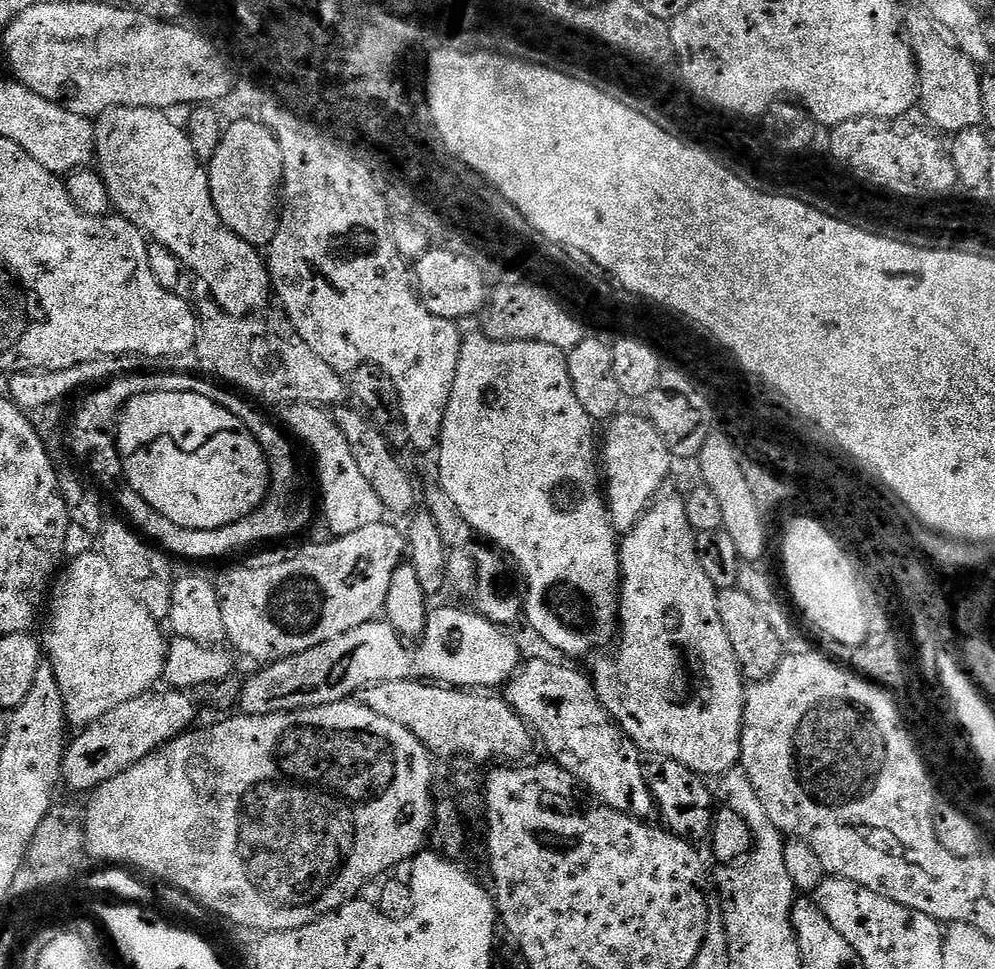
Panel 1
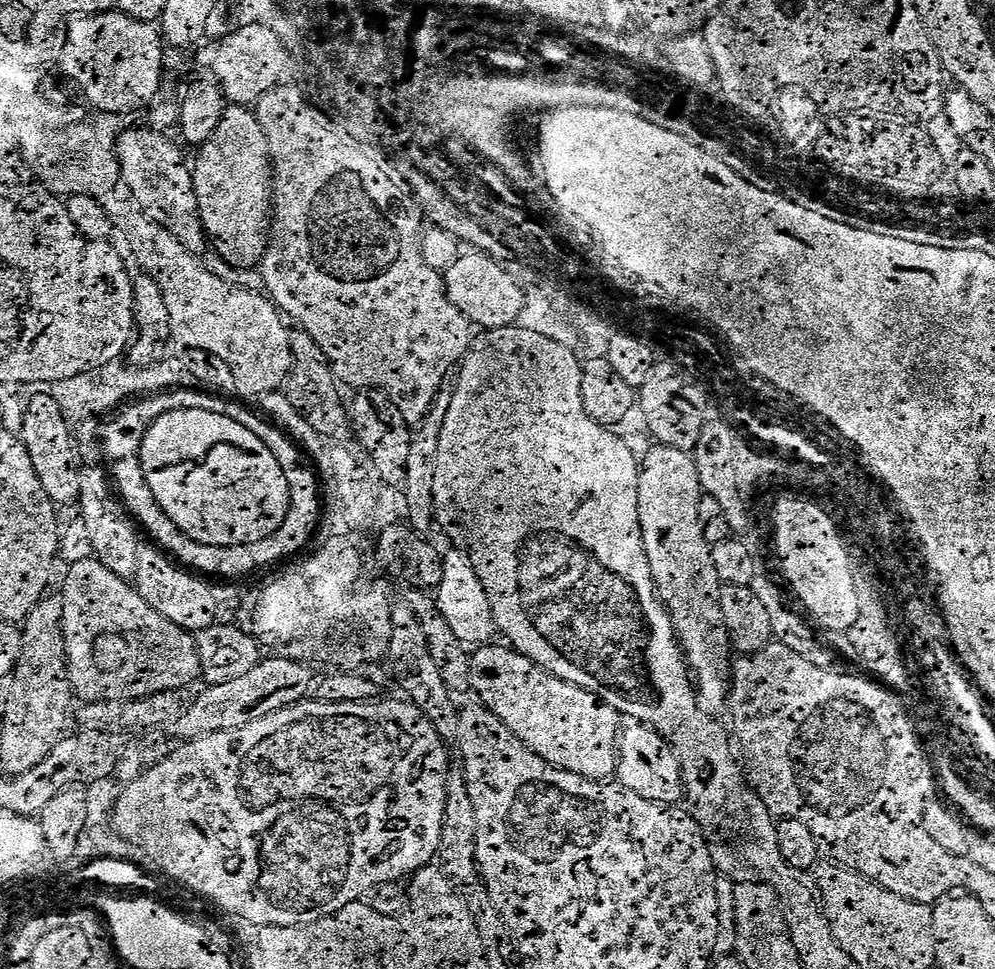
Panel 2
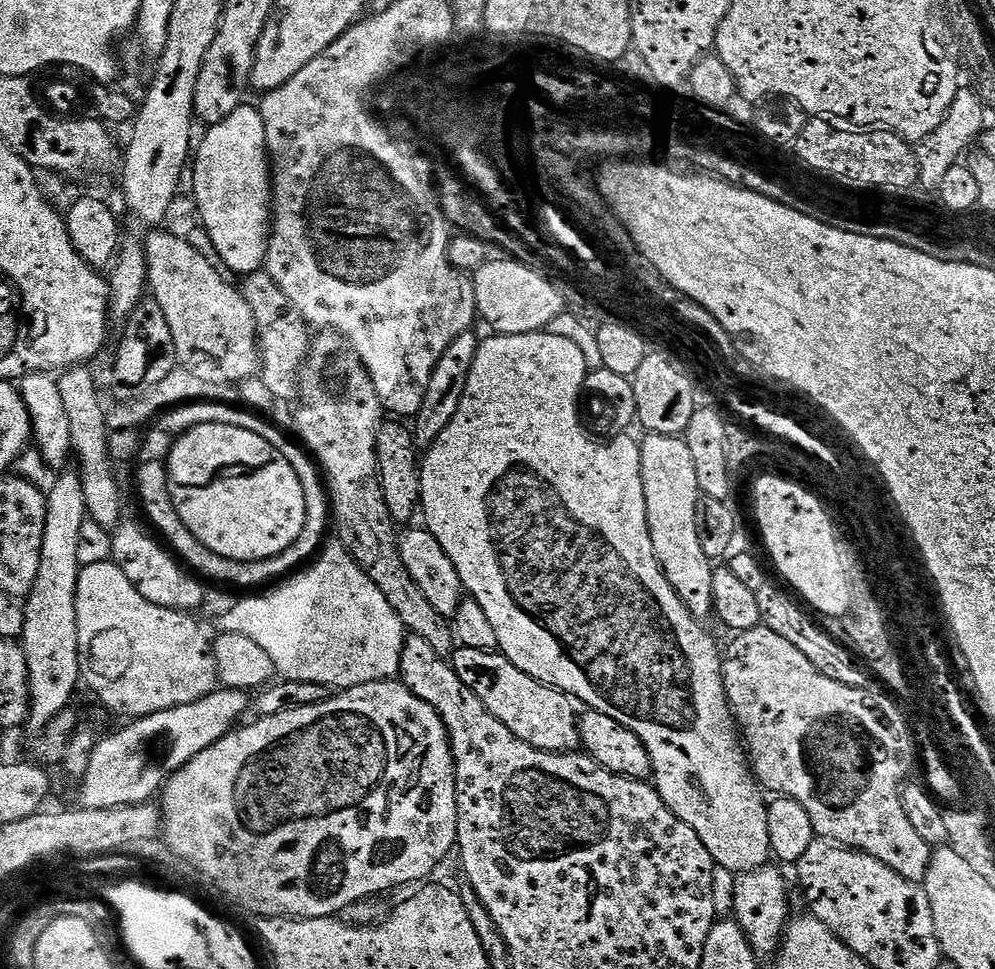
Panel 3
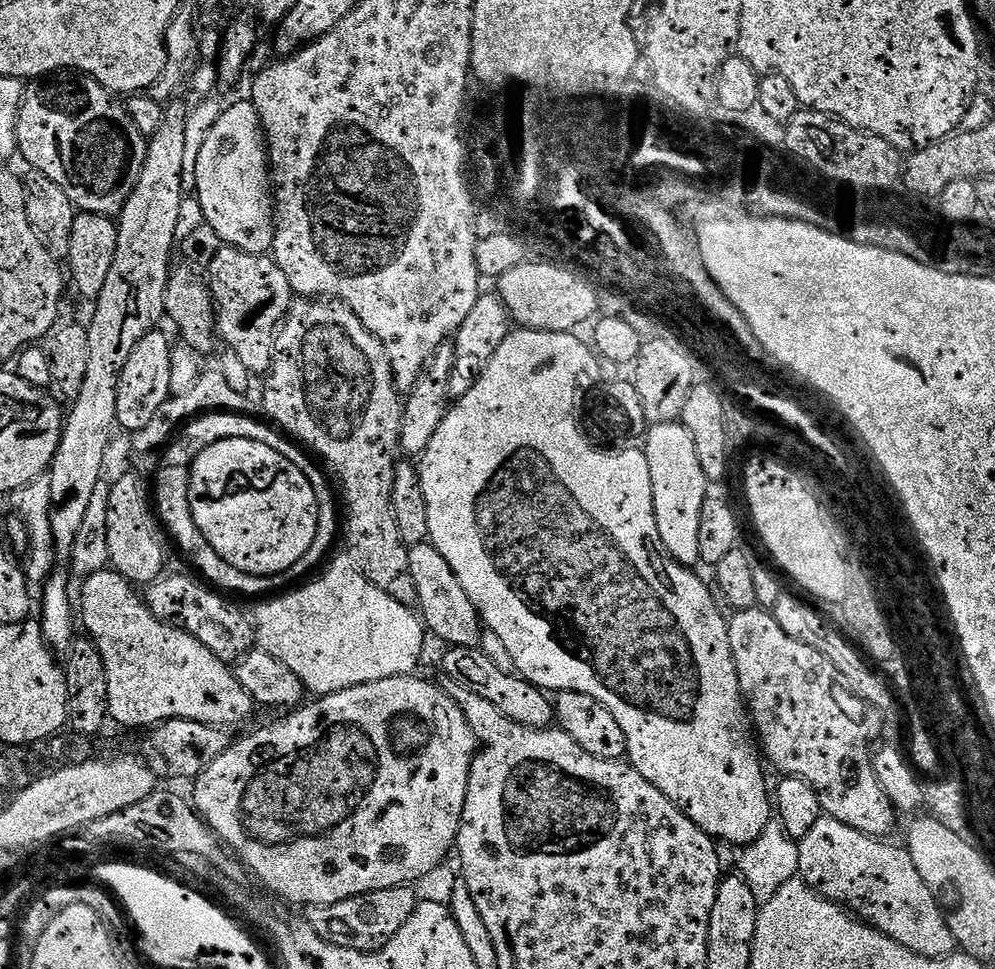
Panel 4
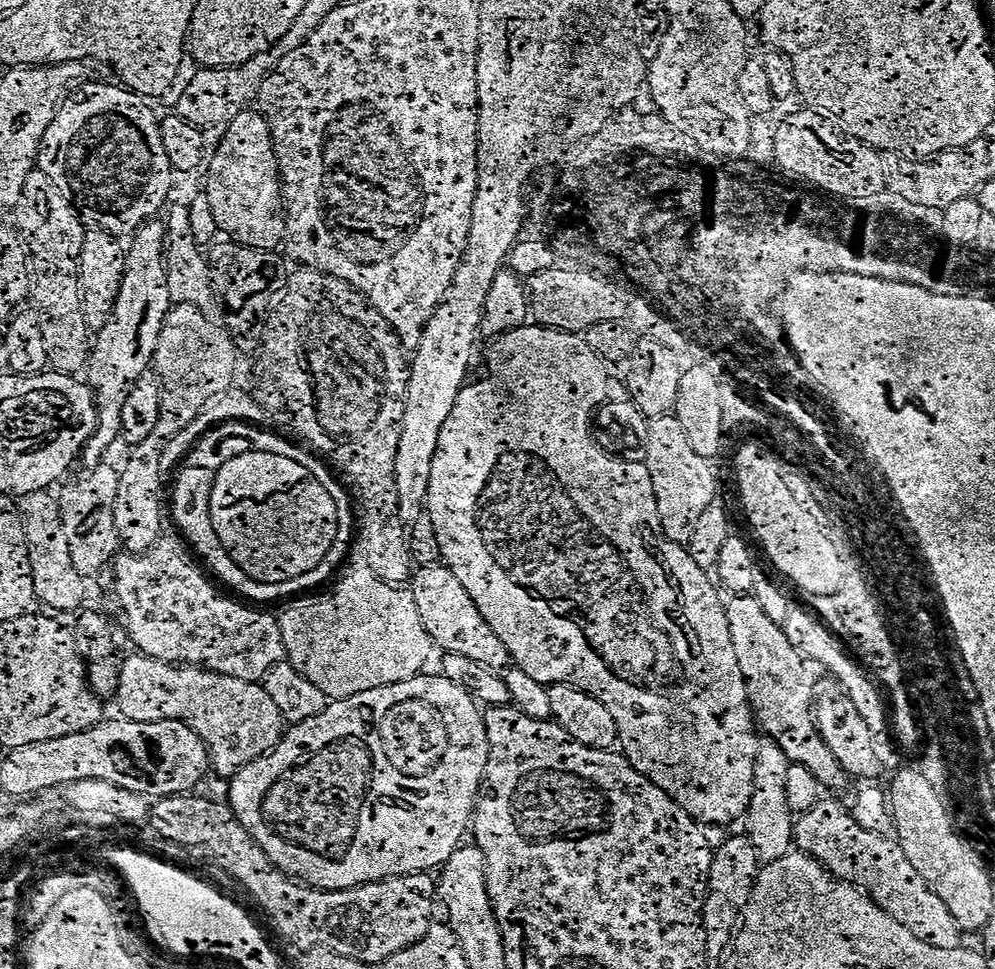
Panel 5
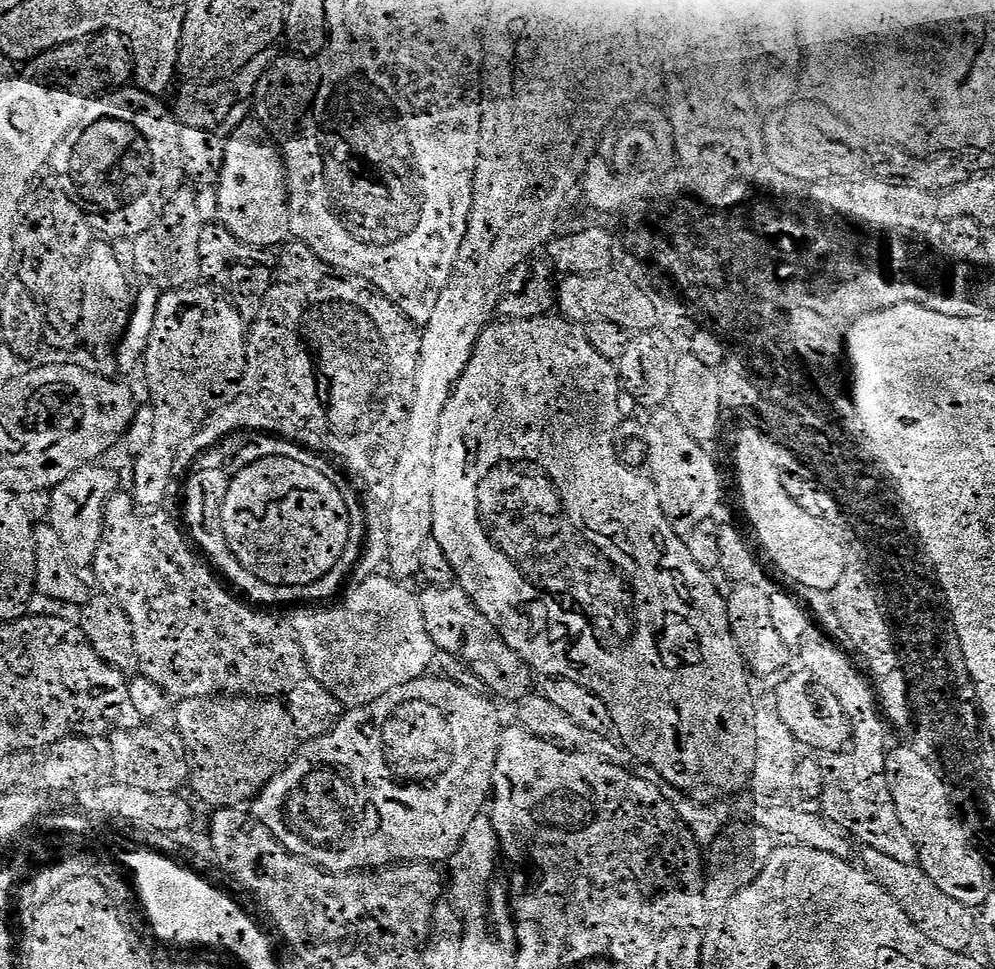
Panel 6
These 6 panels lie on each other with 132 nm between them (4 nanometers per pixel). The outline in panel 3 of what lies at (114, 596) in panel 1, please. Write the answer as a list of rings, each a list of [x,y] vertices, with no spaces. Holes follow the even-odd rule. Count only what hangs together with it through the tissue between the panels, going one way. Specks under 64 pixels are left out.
[[[111,560],[106,562],[94,562],[94,566],[86,566],[81,568],[80,577],[78,578],[78,590],[76,591],[76,613],[78,614],[78,646],[80,647],[80,674],[83,683],[92,687],[92,692],[109,708],[112,712],[117,712],[120,716],[128,716],[124,718],[139,718],[141,716],[149,716],[150,714],[158,714],[162,710],[170,710],[174,706],[186,706],[190,702],[198,702],[202,698],[206,698],[211,692],[217,691],[218,681],[216,679],[216,659],[212,653],[213,641],[208,640],[206,633],[200,629],[200,624],[195,619],[195,615],[187,612],[175,612],[169,608],[162,606],[154,606],[154,602],[150,602],[146,598],[142,598],[142,594],[138,594],[138,590],[134,586],[134,582],[130,582],[130,578],[126,578],[126,574],[122,568],[113,564]]]

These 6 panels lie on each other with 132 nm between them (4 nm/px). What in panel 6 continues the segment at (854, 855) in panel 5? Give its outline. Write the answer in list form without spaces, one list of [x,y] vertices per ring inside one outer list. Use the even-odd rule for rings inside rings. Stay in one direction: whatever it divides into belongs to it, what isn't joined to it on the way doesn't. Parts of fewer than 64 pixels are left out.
[[[864,848],[858,856],[859,863],[872,879],[879,882],[884,889],[906,910],[910,922],[930,938],[938,946],[955,952],[968,952],[972,943],[978,940],[978,916],[973,909],[962,902],[950,898],[936,883],[921,870],[919,863],[907,864],[889,858],[886,854],[878,854],[878,850]]]

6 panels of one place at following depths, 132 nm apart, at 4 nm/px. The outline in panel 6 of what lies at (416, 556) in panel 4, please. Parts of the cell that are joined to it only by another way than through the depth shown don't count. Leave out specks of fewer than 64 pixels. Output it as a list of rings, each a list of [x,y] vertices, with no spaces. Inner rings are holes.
[[[450,587],[429,588],[421,593],[418,599],[422,610],[422,622],[428,635],[428,643],[436,652],[450,654],[450,658],[458,661],[461,669],[467,675],[469,672],[481,684],[479,687],[497,701],[500,699],[519,702],[533,695],[534,676],[528,665],[522,662],[522,658],[518,658],[518,654],[508,649],[506,642],[502,642],[498,634],[494,634],[486,618],[482,618],[474,602],[470,602],[470,598],[466,598],[464,592]]]

